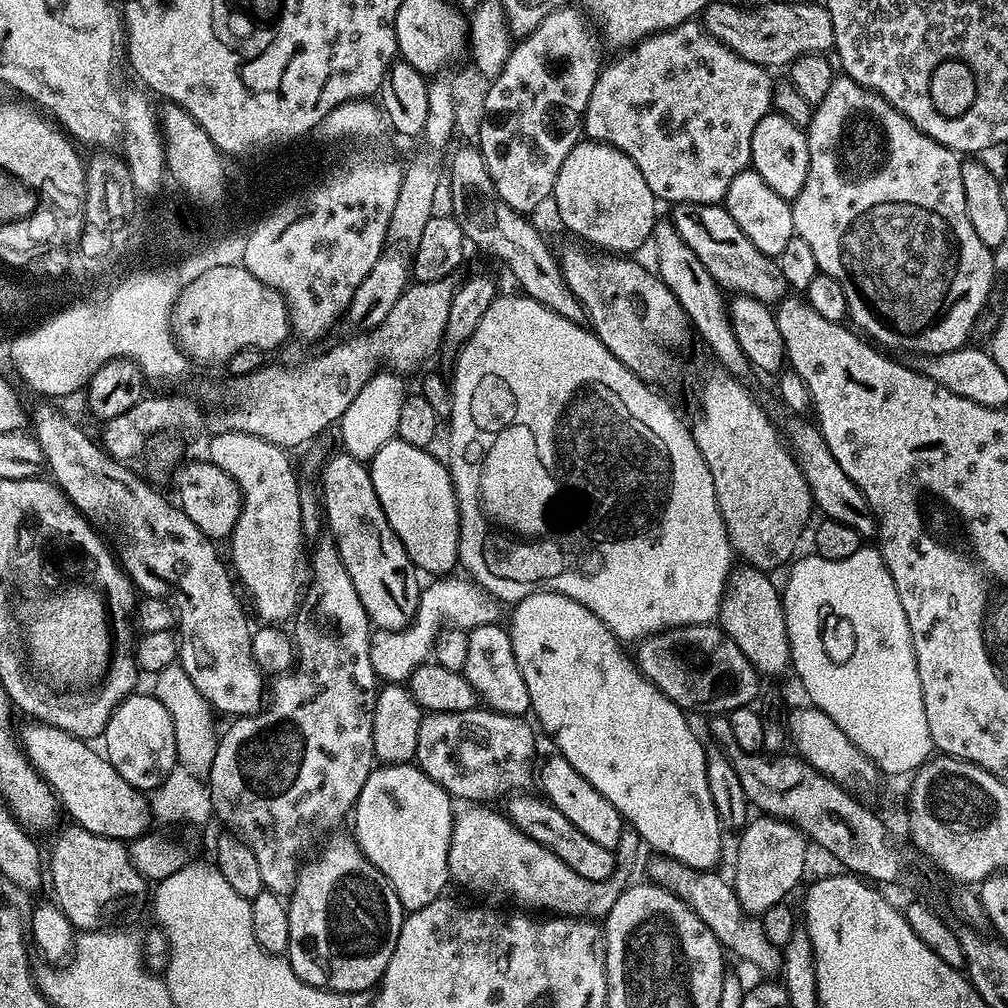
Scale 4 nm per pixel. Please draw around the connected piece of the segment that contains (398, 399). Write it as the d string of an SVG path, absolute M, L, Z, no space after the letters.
M380 370L372 376L362 390L358 390L358 398L346 406L342 418L338 422L340 440L343 451L346 451L356 460L370 462L386 442L397 439L398 417L402 411L402 404L406 397L403 375L392 370Z

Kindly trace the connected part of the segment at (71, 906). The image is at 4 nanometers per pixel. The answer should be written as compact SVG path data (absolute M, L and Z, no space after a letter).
M72 822L69 823L69 828L61 827L59 831L55 833L56 841L52 844L52 853L47 853L46 856L46 872L50 877L50 884L52 880L52 892L54 897L54 903L68 916L70 923L76 930L104 930L112 924L124 911L127 910L131 904L136 904L144 896L144 887L146 887L146 881L142 874L138 874L138 870L134 866L134 862L130 862L130 854L128 853L128 844L123 840L115 840L114 838L106 838L102 834L90 834L90 830L80 827L79 824Z

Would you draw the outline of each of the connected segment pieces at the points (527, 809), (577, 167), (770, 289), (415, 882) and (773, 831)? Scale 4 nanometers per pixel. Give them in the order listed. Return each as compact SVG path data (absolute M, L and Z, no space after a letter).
M516 794L507 801L507 817L512 821L522 834L528 835L534 842L550 849L554 855L562 860L566 866L570 866L582 878L590 880L608 880L616 868L616 857L613 849L606 846L598 846L591 838L586 838L578 826L573 826L560 811L548 803L547 800L536 796L524 796L528 794Z
M581 139L566 154L551 199L556 200L561 222L574 235L596 248L605 248L608 254L636 254L647 240L649 243L653 239L658 223L658 201L650 186L646 186L642 170L622 150L599 140Z
M677 204L671 211L674 230L678 230L682 242L698 254L698 262L710 270L721 289L749 296L769 306L779 304L789 295L788 283L786 278L782 278L782 270L775 259L762 254L762 250L758 250L758 246L754 246L742 230L738 230L738 222L734 222L734 218L730 218L728 211L720 204Z
M415 763L380 764L373 767L366 778L366 786L356 799L356 807L350 816L356 845L373 866L394 886L394 894L398 894L398 902L408 912L418 910L422 906L430 906L430 902L441 899L445 895L444 887L450 884L448 859L450 858L451 832L454 819L453 797L447 790L438 786L438 782L416 767Z
M760 814L757 817L757 820L756 817L749 819L739 833L741 836L736 844L736 873L730 876L730 883L742 910L749 916L759 918L766 910L770 910L770 906L785 903L789 899L788 895L799 886L800 879L804 876L804 867L808 864L810 840L804 835L803 828L797 828L795 824L782 820L779 816Z

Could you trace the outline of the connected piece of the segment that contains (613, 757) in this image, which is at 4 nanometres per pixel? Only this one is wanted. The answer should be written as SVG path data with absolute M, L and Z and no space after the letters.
M535 592L517 600L511 612L512 624L507 625L508 636L512 639L514 658L518 662L518 670L522 670L526 690L530 690L532 703L530 712L531 715L536 715L535 723L537 725L540 723L552 735L552 740L556 743L555 751L564 756L566 762L570 762L570 766L574 766L574 770L578 770L578 774L582 774L582 778L586 778L586 782L590 782L590 786L598 790L598 794L605 796L614 805L626 824L638 832L641 841L647 847L649 844L653 848L651 850L653 853L668 856L671 860L677 860L703 872L715 869L716 863L720 860L720 847L724 844L723 834L725 833L718 818L718 810L714 810L714 798L710 798L710 786L706 783L706 758L708 757L706 744L696 737L695 730L688 725L689 717L684 709L670 702L670 698L666 698L666 694L662 694L658 686L654 686L643 676L634 663L633 657L629 653L628 656L624 653L625 645L617 640L616 633L611 632L602 622L602 618L598 618L598 614L590 611L585 604L574 602L574 598L566 598L557 592Z

